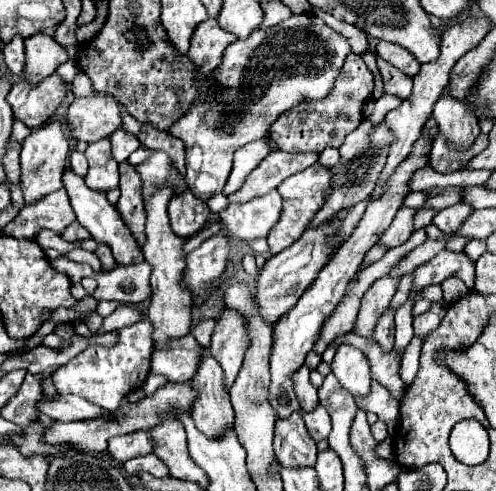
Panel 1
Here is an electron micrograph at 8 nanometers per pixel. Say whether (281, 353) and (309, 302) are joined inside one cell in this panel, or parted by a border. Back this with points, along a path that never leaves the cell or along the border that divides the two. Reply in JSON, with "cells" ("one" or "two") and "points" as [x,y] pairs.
{"cells":"one","points":[[292,321]]}

